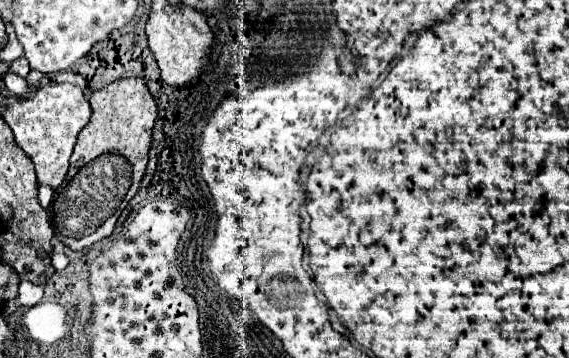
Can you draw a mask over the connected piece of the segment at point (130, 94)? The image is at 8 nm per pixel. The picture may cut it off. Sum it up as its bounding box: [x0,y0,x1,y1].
[67,78,157,206]

